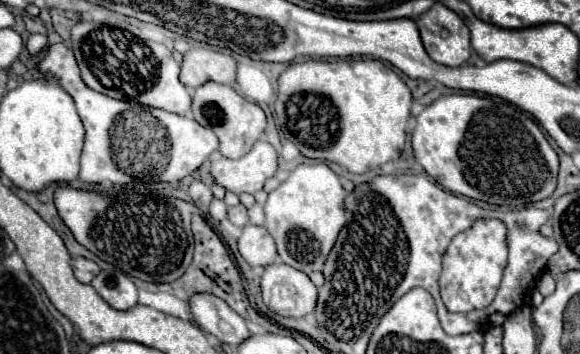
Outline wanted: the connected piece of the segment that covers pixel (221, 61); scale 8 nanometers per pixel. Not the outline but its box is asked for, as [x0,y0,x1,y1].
[181,47,237,89]

